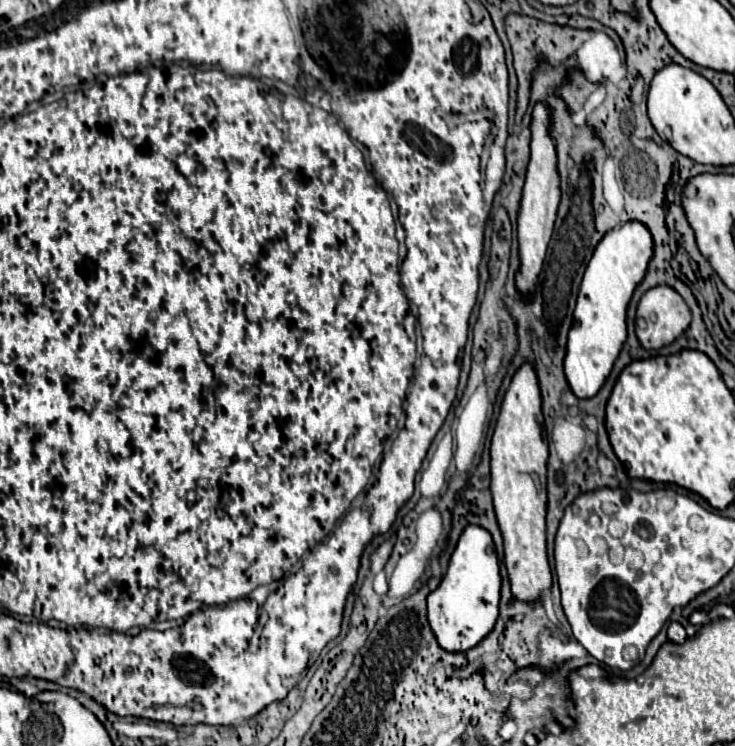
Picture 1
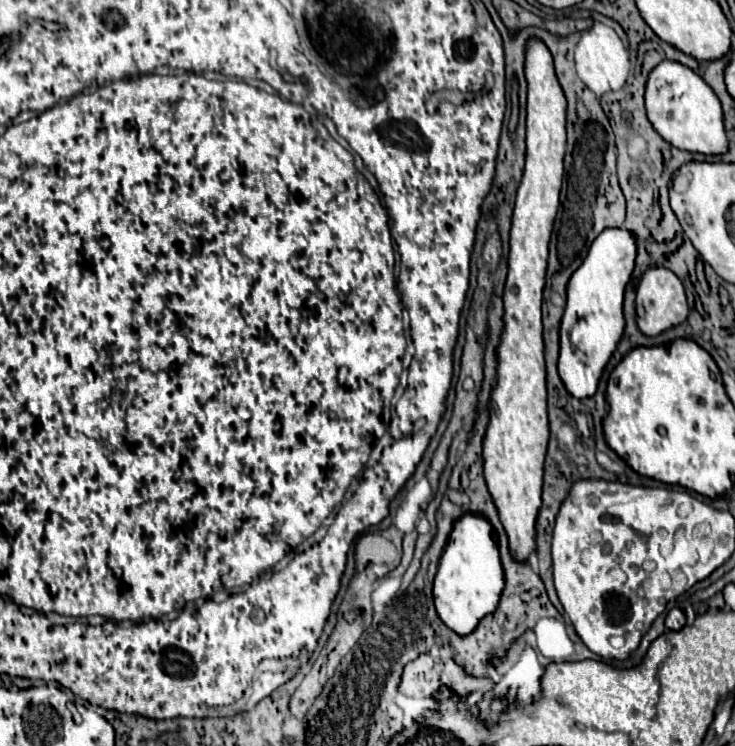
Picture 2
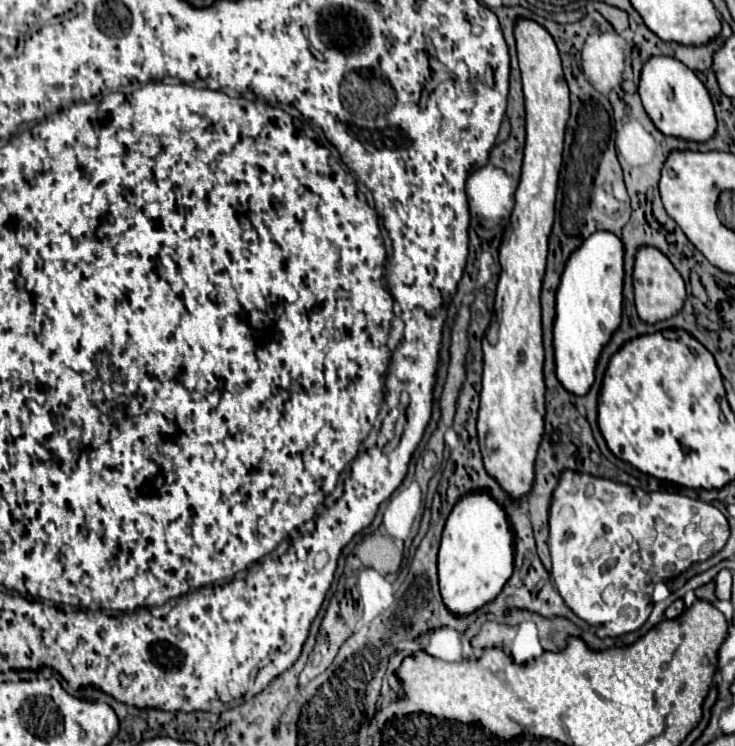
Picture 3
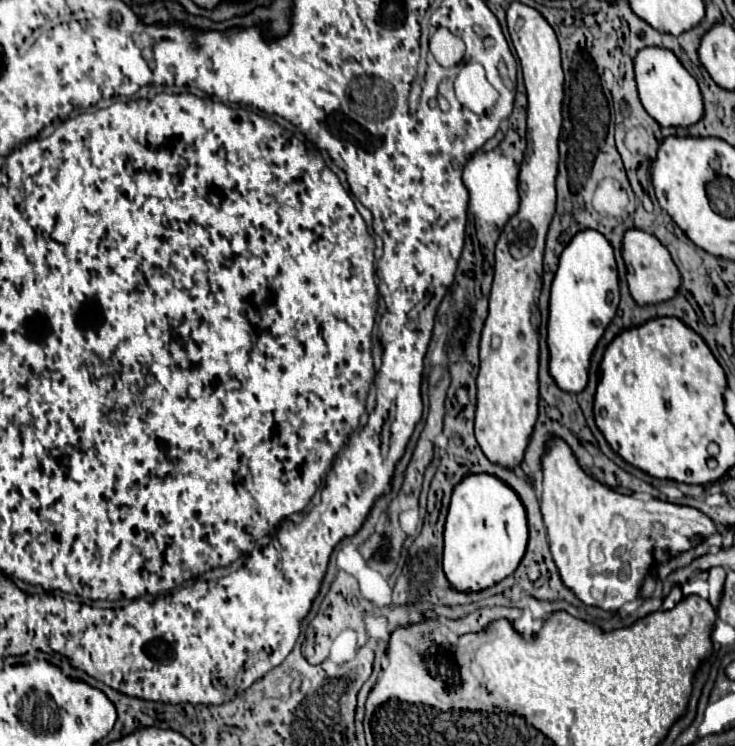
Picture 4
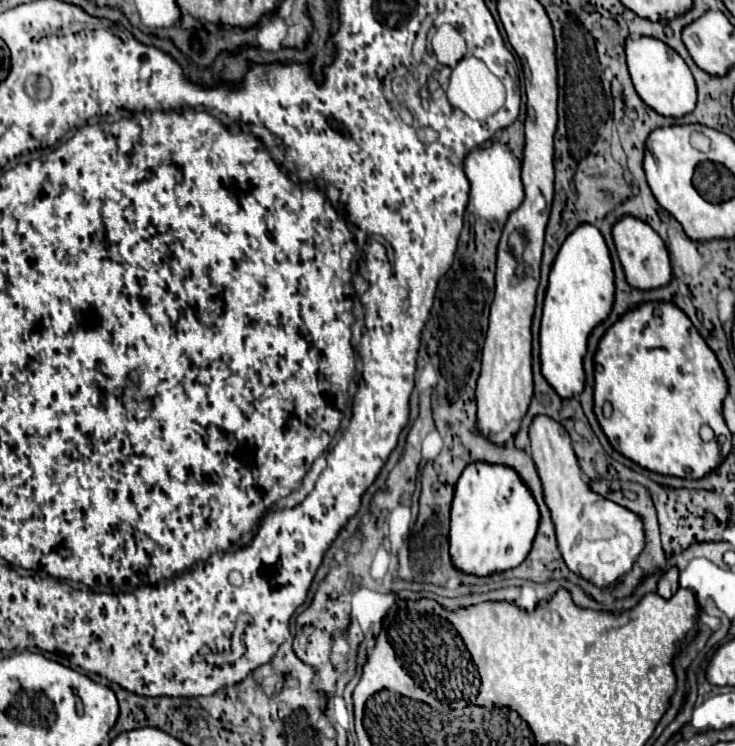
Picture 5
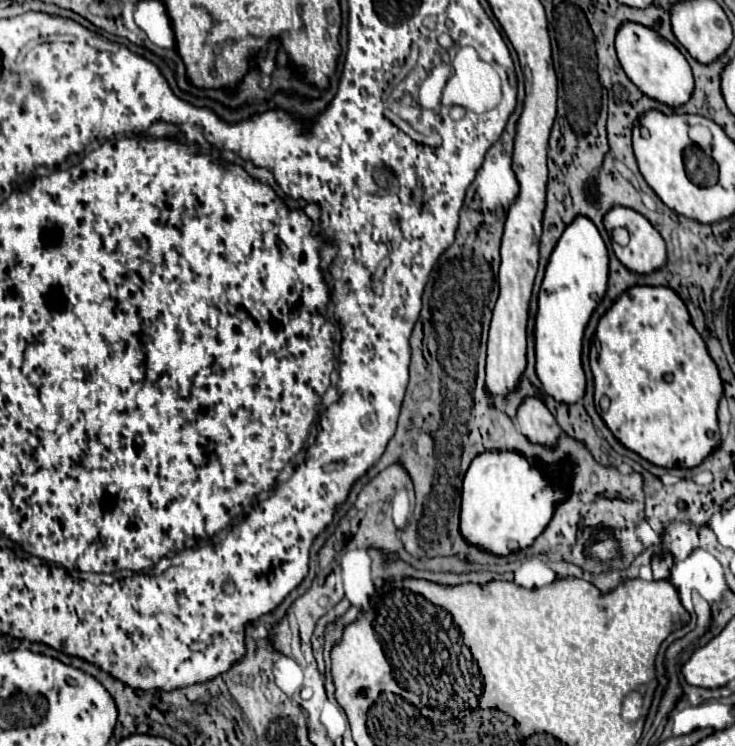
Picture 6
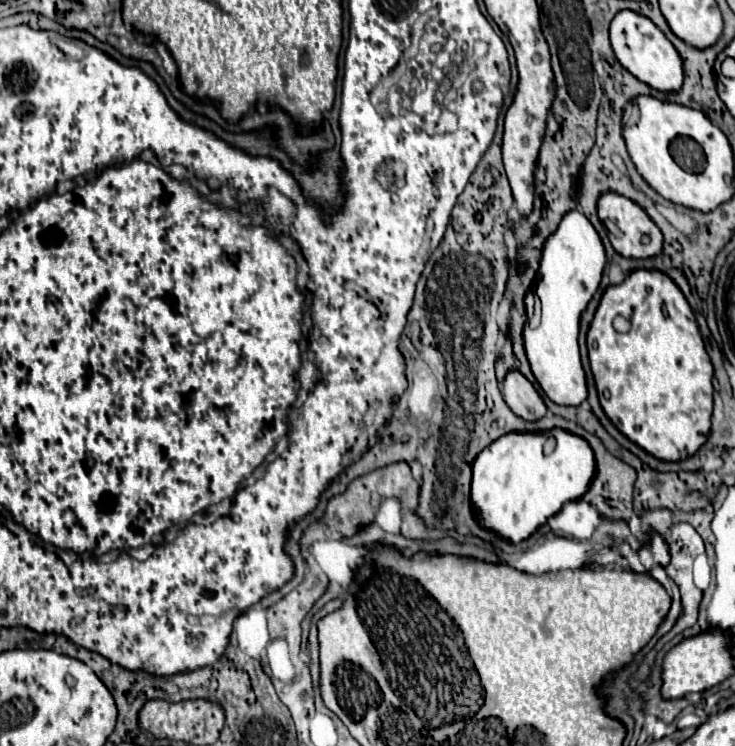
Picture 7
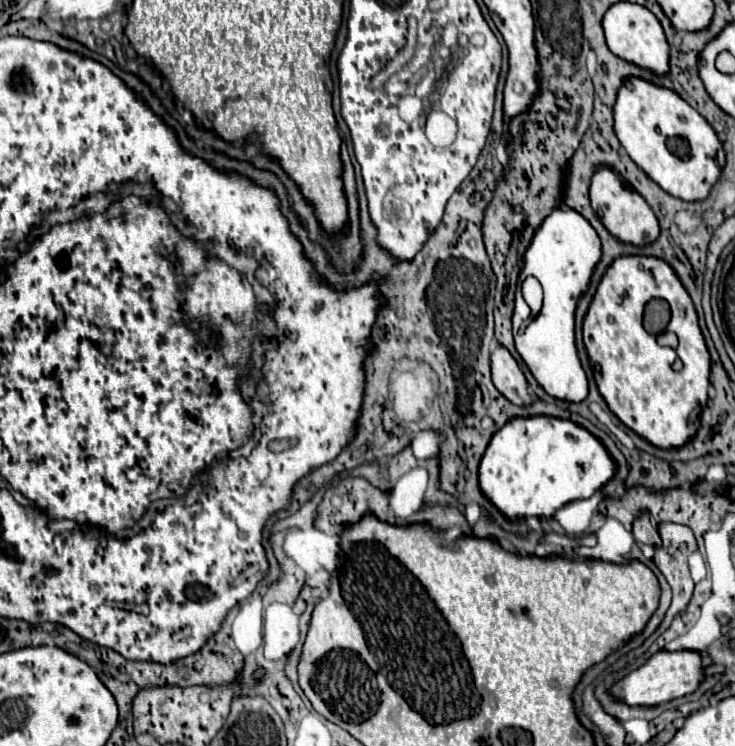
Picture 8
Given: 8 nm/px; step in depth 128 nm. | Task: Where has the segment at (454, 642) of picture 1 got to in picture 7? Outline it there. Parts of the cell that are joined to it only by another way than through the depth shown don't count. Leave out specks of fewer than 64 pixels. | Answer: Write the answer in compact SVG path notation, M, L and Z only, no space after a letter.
M550 430L542 434L506 434L482 450L472 468L470 500L478 524L496 532L510 544L530 538L546 520L562 510L566 502L580 500L594 478L594 452L586 440Z

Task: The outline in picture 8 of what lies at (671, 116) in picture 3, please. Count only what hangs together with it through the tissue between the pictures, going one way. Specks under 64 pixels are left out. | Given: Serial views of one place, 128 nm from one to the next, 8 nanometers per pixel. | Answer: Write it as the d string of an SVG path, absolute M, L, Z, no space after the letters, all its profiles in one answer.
M618 2L610 6L610 10L604 14L602 20L604 34L606 34L606 44L612 54L626 62L634 62L640 68L648 68L654 74L666 74L670 70L670 48L664 36L664 30L658 22L658 18L644 6L640 4L630 4L630 2Z

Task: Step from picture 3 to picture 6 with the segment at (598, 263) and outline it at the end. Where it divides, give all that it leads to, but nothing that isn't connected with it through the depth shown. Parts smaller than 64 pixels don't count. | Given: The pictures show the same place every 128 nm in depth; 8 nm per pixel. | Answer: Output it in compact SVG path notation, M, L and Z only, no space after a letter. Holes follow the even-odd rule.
M578 216L558 240L538 297L535 337L535 370L554 400L574 404L584 396L586 378L582 370L582 336L598 302L608 290L608 250L606 244L586 216ZM586 256L586 258L584 258ZM598 296L598 298L596 298Z

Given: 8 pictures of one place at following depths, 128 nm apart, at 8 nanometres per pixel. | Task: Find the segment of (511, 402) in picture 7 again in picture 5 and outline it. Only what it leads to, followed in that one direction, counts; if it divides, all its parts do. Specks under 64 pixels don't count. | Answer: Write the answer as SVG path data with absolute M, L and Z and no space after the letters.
M538 416L534 420L530 426L530 448L538 476L542 480L544 502L556 528L558 550L566 566L596 588L604 590L618 586L620 578L632 570L634 560L646 546L642 516L626 510L626 506L618 506L616 502L602 498L590 488L578 466L570 436L552 418Z

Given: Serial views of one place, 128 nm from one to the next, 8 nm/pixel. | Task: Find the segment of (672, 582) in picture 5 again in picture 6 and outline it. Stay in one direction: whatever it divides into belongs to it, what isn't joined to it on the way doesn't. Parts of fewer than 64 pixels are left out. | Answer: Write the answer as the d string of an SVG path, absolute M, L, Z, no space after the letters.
M669 553L655 555L652 558L652 572L654 572L654 580L668 580L670 578L670 570L674 566L674 558Z

